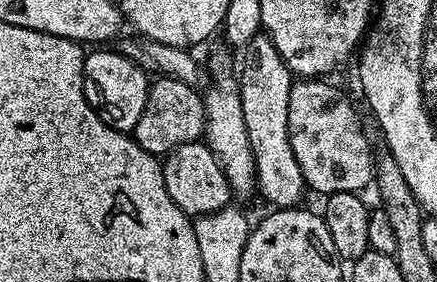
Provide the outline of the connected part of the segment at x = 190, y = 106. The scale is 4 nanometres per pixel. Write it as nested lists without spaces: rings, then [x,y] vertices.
[[[159,76],[148,91],[148,103],[144,105],[144,115],[136,123],[133,138],[144,151],[155,155],[171,153],[184,143],[202,141],[206,132],[206,103],[203,94],[180,79]]]

